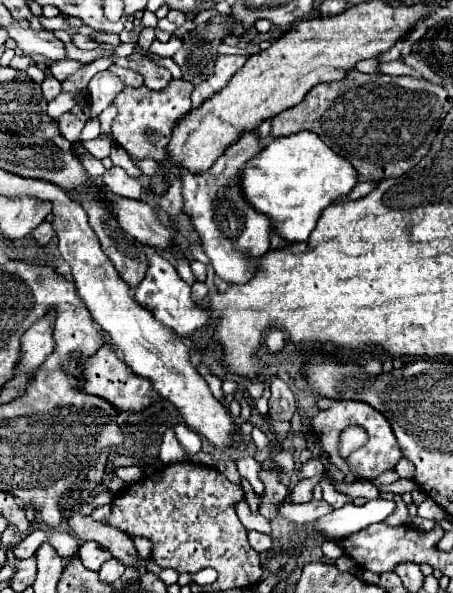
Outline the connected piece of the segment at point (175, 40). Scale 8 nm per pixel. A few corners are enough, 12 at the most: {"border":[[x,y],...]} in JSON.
{"border":[[171,37],[167,43],[155,39],[151,51],[173,57],[183,47],[183,39]]}

